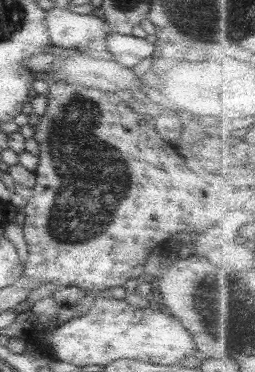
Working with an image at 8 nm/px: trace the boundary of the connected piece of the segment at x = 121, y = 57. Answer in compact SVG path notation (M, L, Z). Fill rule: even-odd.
M110 31L106 34L103 44L112 59L123 68L130 69L143 58L151 56L154 46L144 38L133 35L120 35Z

